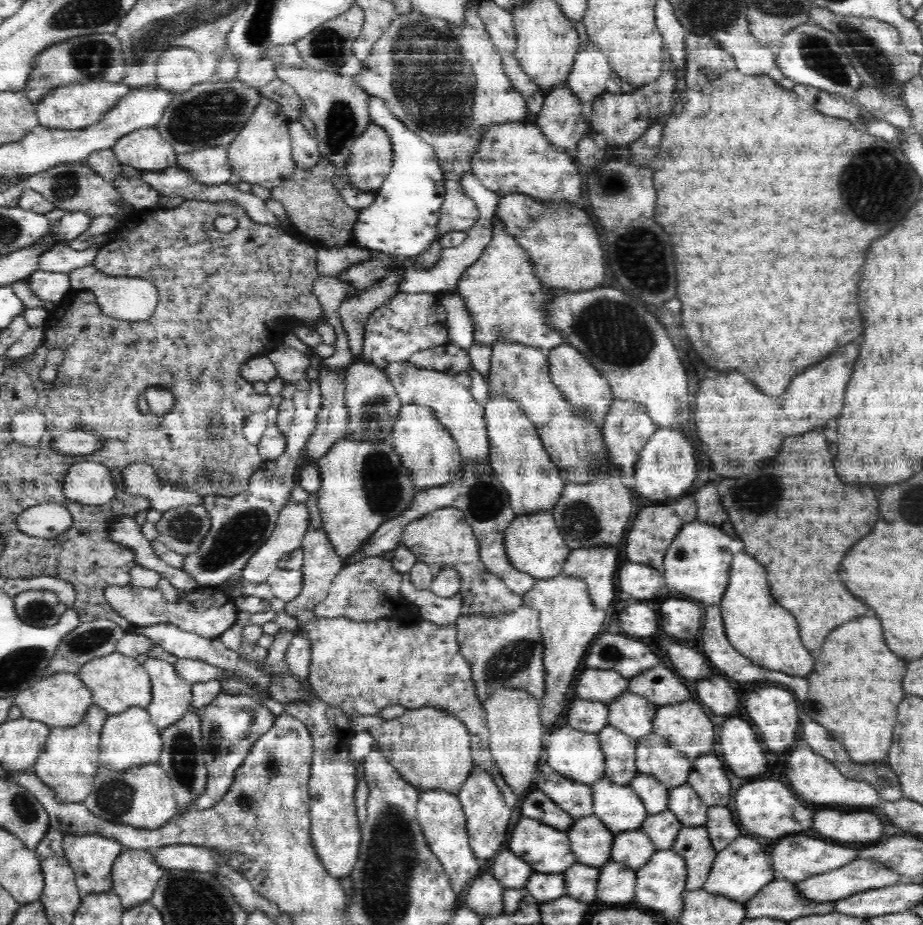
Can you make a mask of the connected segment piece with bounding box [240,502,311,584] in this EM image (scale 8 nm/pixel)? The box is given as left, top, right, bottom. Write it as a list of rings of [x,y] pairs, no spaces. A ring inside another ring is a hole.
[[[289,502],[284,506],[270,538],[256,550],[241,570],[243,579],[254,584],[267,582],[269,574],[279,569],[281,556],[301,548],[310,522],[306,503]]]

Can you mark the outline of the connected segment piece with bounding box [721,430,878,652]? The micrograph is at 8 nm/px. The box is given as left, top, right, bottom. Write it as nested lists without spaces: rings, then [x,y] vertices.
[[[816,430],[802,436],[788,436],[782,444],[780,454],[770,460],[768,468],[754,470],[752,474],[736,478],[736,484],[721,502],[734,524],[736,538],[744,542],[744,550],[766,568],[770,592],[776,602],[796,614],[804,646],[808,646],[808,650],[812,652],[814,648],[822,646],[824,638],[836,626],[840,626],[840,622],[848,622],[848,618],[856,618],[856,614],[874,614],[866,604],[858,602],[858,598],[854,598],[840,582],[838,568],[844,554],[848,552],[848,546],[864,538],[864,534],[868,534],[868,530],[872,530],[872,526],[878,522],[876,496],[864,484],[850,486],[840,482],[834,470],[834,458],[828,448],[830,444],[826,436]]]

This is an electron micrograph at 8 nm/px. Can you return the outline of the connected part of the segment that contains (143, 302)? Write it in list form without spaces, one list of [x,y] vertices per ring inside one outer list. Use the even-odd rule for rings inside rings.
[[[91,261],[82,263],[79,268],[70,270],[69,278],[72,291],[90,290],[96,296],[101,311],[106,316],[116,318],[118,321],[136,322],[148,320],[159,301],[158,290],[152,282],[140,277],[114,277],[101,274]]]

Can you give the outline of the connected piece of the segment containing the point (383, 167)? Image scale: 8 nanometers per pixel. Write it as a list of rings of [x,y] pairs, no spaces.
[[[370,121],[368,128],[363,134],[360,134],[360,137],[355,140],[351,147],[351,156],[345,167],[348,172],[349,184],[356,187],[357,190],[364,191],[364,193],[369,191],[377,193],[391,172],[392,161],[392,141],[383,128],[379,128]]]

